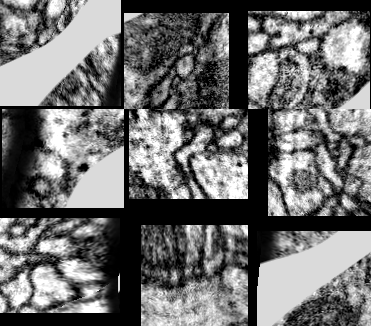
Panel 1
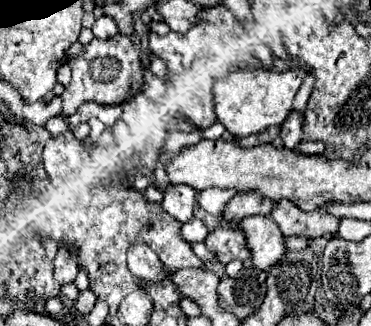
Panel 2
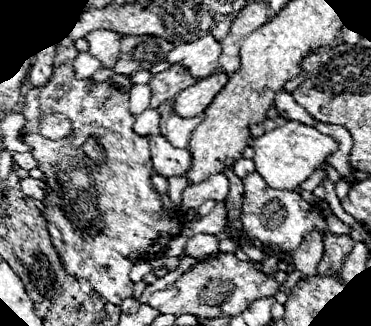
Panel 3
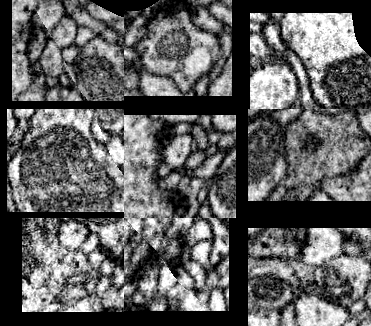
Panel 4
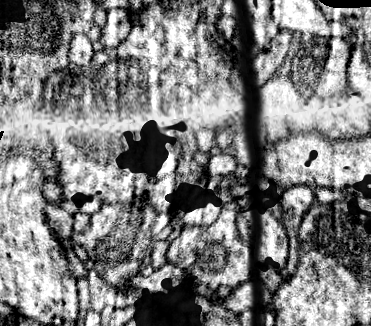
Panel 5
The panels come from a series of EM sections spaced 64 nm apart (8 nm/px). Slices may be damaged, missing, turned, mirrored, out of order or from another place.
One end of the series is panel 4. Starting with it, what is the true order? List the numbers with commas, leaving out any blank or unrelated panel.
4, 5, 1, 3, 2

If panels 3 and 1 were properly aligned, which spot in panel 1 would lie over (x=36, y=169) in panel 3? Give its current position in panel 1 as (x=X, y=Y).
(x=167, y=71)

